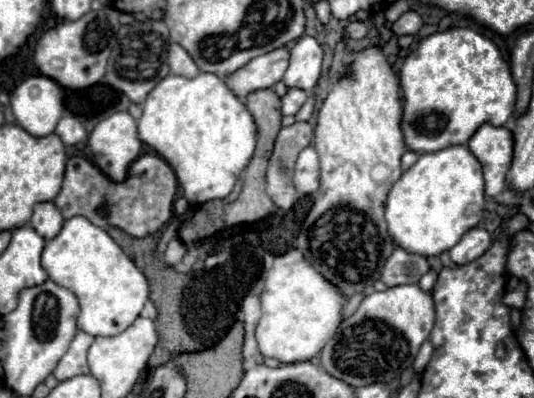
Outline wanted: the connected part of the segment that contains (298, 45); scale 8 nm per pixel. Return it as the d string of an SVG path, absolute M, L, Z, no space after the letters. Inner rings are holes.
M301 35L289 49L289 55L289 67L283 75L283 83L287 87L297 87L305 91L313 89L321 75L323 63L323 49L317 39Z

